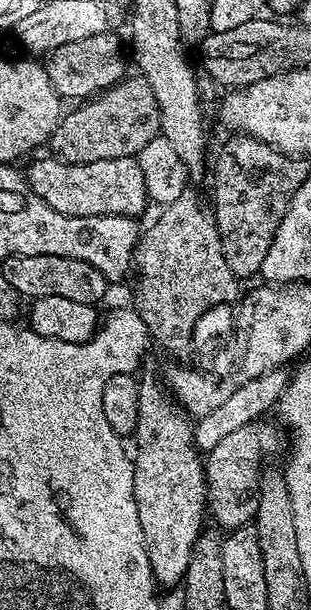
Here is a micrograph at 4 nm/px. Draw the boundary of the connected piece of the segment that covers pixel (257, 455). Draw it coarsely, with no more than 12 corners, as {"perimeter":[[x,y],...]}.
{"perimeter":[[270,421],[236,429],[204,459],[209,518],[227,532],[258,508]]}

